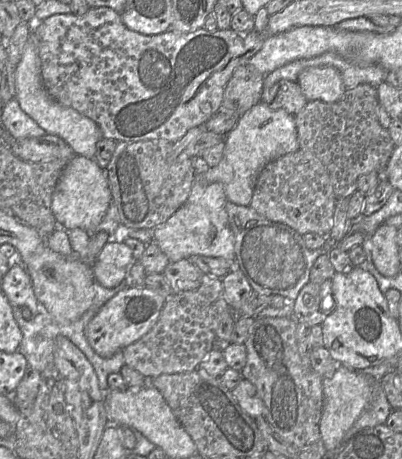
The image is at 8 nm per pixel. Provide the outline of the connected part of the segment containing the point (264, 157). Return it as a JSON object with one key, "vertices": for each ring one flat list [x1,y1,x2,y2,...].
{"vertices":[[258,103,244,113,234,128,225,137,223,157,218,165,207,166,200,158,193,158,195,174,208,183,221,183,227,201,249,206,258,175,271,161,299,150,294,116,284,109,271,109]]}

